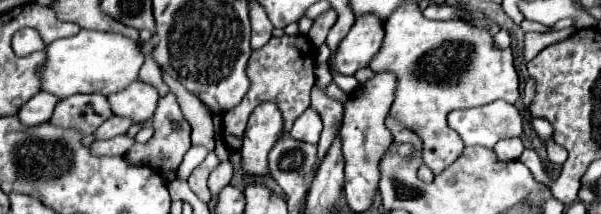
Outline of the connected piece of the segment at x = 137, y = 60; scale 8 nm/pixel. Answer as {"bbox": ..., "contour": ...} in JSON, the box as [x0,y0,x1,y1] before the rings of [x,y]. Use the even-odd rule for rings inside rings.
{"bbox":[42,30,146,98],"contour":[[[80,30],[72,38],[62,38],[46,48],[48,60],[42,68],[42,90],[54,92],[56,96],[68,98],[72,94],[114,94],[130,86],[134,80],[138,80],[138,70],[142,68],[146,54],[142,52],[142,44],[116,32],[98,32],[98,30]]]}

